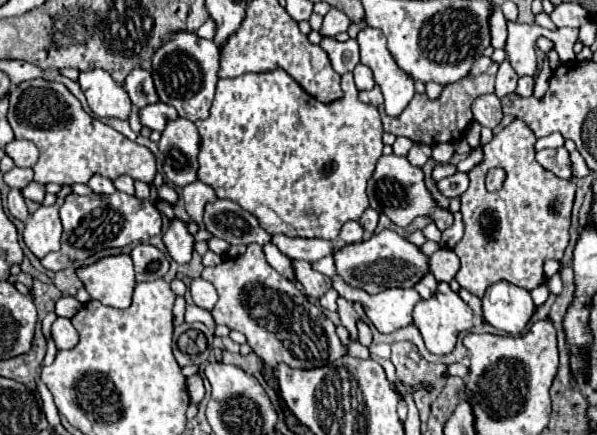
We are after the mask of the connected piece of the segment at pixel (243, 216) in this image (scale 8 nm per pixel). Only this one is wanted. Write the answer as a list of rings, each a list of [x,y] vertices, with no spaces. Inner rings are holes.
[[[218,199],[216,203],[206,205],[204,225],[214,237],[220,237],[230,245],[266,245],[272,239],[264,229],[260,229],[258,219],[252,213],[228,199]]]

